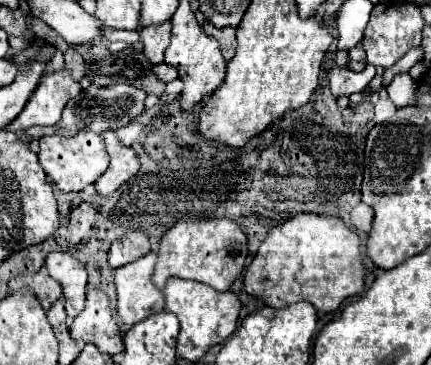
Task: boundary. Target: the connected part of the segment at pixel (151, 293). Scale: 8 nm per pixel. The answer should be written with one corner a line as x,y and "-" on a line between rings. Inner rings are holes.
156,253
118,267
114,271
116,283
116,313
128,327
164,309
164,293
150,281
156,265

